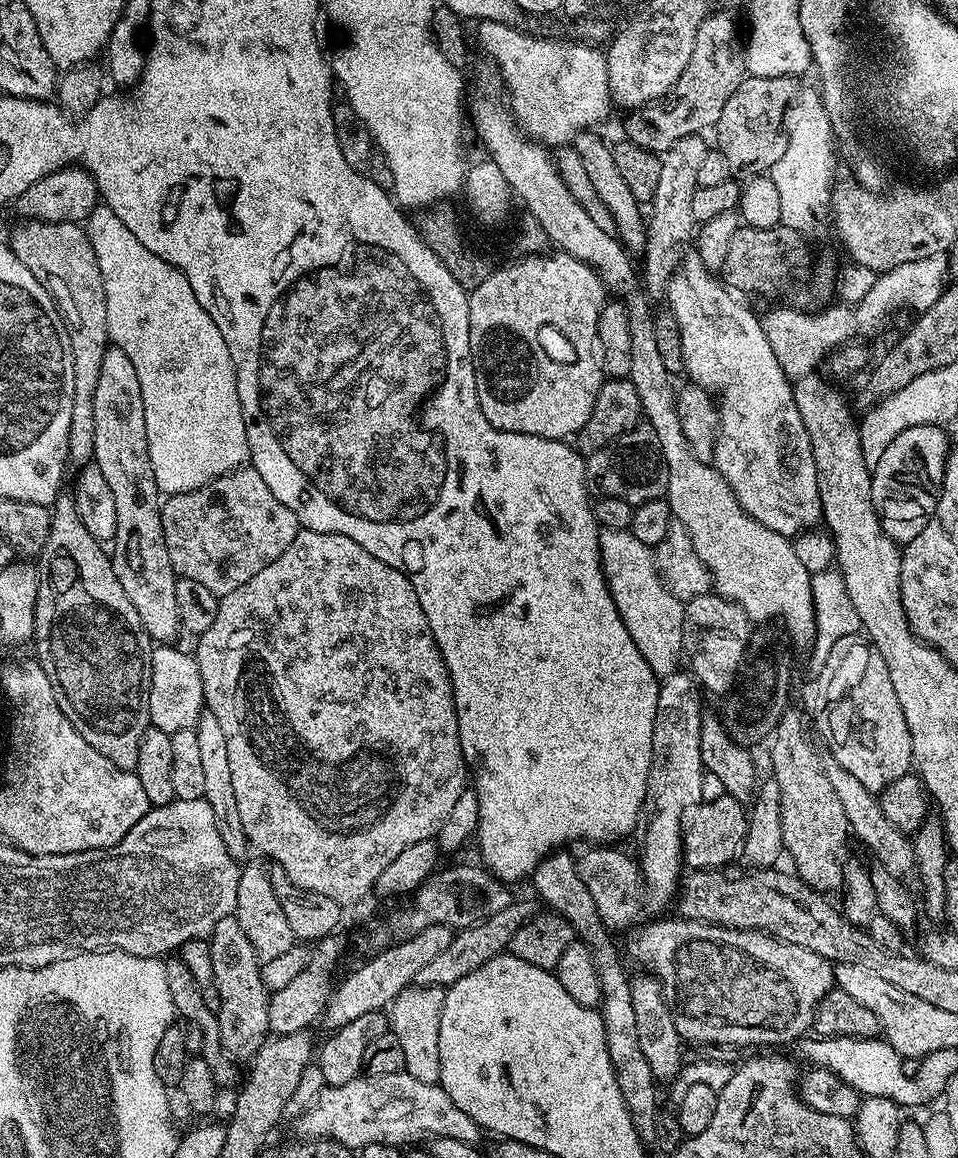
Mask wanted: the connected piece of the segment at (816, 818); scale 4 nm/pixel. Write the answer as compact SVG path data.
M785 710L783 714L780 715L780 720L777 722L776 728L770 737L770 745L772 744L772 749L768 752L769 758L772 759L772 772L770 772L770 776L771 779L776 780L778 784L778 794L781 798L781 828L782 838L784 839L784 851L787 859L792 859L793 866L791 865L791 867L794 869L795 875L799 876L800 879L805 880L811 888L816 889L817 892L823 892L825 894L833 894L832 892L839 893L844 886L844 862L849 859L850 856L850 852L848 852L848 840L850 841L848 819L842 810L842 802L838 799L838 794L834 791L834 786L830 786L830 778L826 778L821 753L818 754L812 749L812 740L808 737L807 730L804 729L803 718L800 717L798 713L792 711L793 710Z

